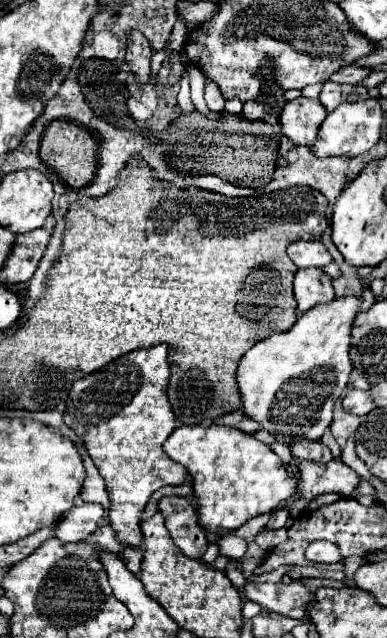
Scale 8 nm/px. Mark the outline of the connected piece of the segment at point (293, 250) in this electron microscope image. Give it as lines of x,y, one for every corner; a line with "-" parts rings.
297,240
287,248
289,258
299,266
299,268
311,268
311,266
327,266
329,262
333,262
331,254
327,252
325,244
321,240

